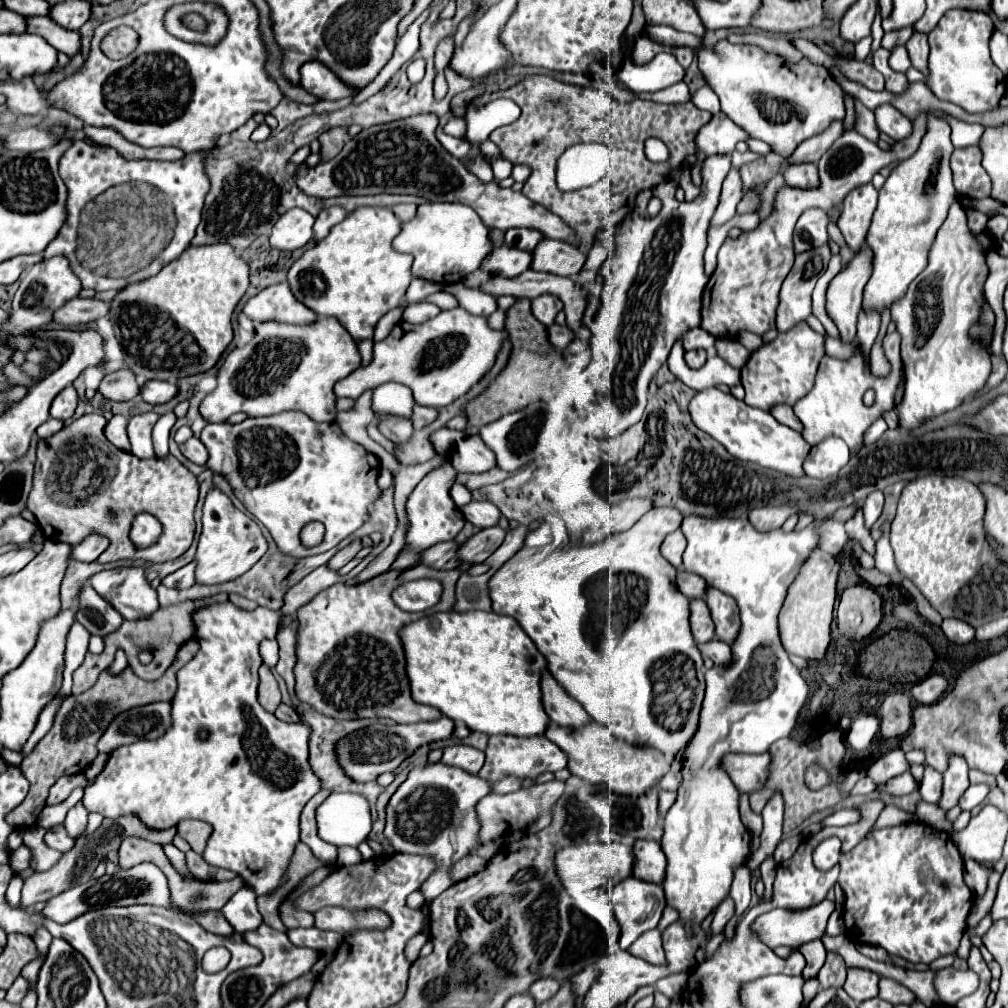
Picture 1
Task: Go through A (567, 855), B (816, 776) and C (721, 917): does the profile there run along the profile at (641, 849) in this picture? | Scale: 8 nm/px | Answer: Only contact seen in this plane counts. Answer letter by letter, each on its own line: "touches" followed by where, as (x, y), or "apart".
A: touches (635, 861)
B: apart
C: apart

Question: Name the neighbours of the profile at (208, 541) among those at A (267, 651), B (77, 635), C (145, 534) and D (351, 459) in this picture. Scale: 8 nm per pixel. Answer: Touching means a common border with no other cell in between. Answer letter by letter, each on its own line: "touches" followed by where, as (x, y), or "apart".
A: apart
B: apart
C: apart
D: touches (252, 516)

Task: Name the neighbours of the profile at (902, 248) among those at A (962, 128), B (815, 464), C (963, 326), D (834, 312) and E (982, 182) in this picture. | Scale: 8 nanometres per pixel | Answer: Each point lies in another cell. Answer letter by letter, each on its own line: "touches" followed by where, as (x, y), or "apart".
A: touches (948, 125)
B: apart
C: touches (928, 253)
D: touches (869, 275)
E: touches (952, 174)

